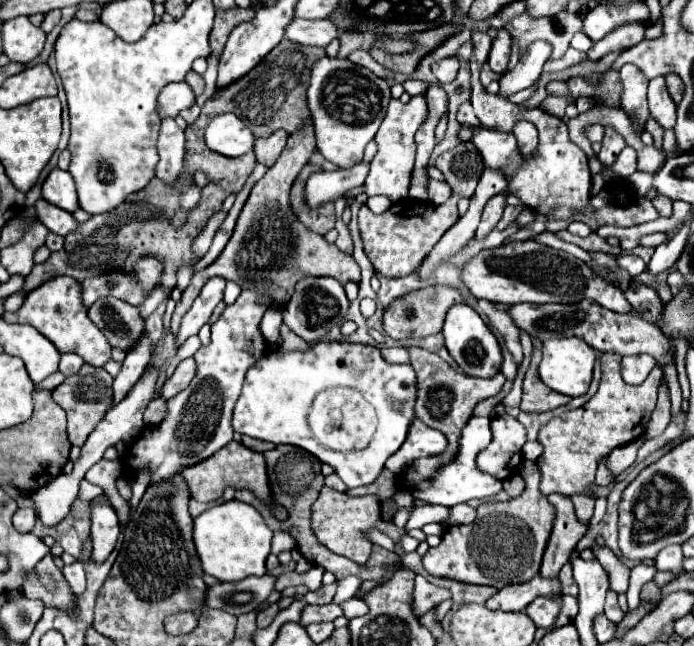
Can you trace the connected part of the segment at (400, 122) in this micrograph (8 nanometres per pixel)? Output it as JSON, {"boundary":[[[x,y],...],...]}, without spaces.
{"boundary":[[[411,97],[411,101],[405,105],[399,99],[391,99],[387,115],[375,135],[375,141],[379,145],[377,155],[371,161],[371,171],[365,179],[365,193],[367,195],[385,195],[391,199],[391,203],[403,201],[409,193],[409,179],[415,165],[415,133],[419,125],[425,123],[427,117],[427,105],[425,97]]]}

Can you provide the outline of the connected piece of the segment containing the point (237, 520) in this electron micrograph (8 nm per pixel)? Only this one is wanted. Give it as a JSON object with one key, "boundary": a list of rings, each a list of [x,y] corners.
{"boundary":[[[243,501],[215,505],[193,521],[193,543],[201,557],[201,567],[219,581],[241,581],[249,575],[265,575],[265,559],[271,553],[271,537],[273,531],[265,525],[261,513]]]}

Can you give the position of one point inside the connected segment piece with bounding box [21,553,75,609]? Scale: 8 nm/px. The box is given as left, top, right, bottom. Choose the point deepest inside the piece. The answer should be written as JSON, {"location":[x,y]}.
{"location":[47,583]}

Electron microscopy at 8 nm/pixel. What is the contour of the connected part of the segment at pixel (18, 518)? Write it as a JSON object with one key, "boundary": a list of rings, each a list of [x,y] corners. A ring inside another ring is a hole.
{"boundary":[[[17,509],[17,513],[13,515],[13,525],[21,533],[31,533],[35,521],[37,521],[37,513],[23,513],[23,509]]]}

